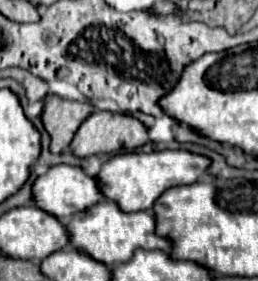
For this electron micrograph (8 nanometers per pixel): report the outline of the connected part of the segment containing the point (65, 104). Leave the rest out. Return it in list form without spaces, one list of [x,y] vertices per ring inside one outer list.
[[[48,93],[44,99],[44,113],[42,121],[46,131],[52,135],[52,153],[62,153],[70,147],[70,141],[74,139],[74,133],[78,131],[78,125],[86,121],[86,117],[94,111],[90,103],[80,101],[68,101],[54,93]]]

